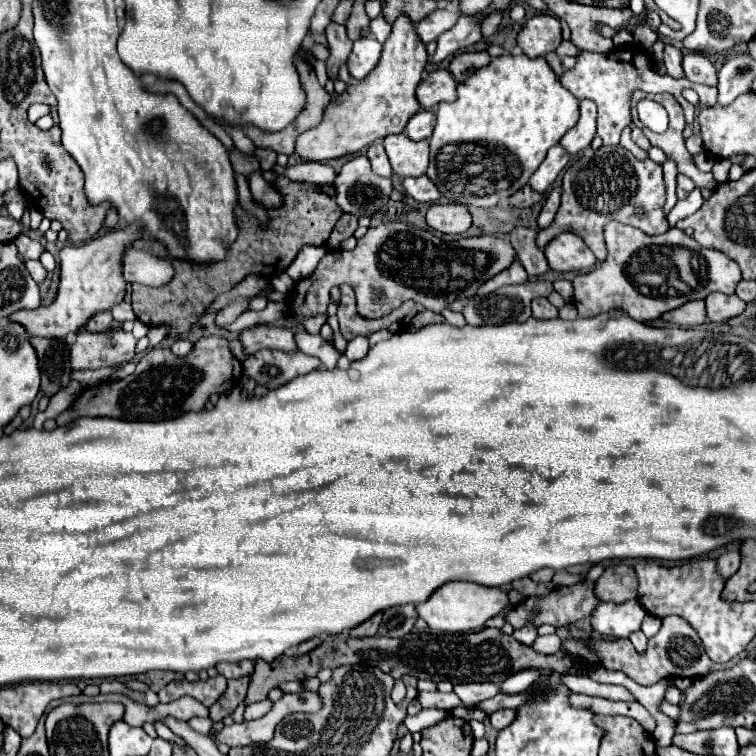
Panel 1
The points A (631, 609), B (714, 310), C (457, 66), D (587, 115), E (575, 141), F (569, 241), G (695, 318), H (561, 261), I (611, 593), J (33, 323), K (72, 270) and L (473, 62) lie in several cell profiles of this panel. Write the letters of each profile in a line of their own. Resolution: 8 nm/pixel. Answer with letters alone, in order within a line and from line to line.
A
B
C L
D E
F H
G
I
J K

